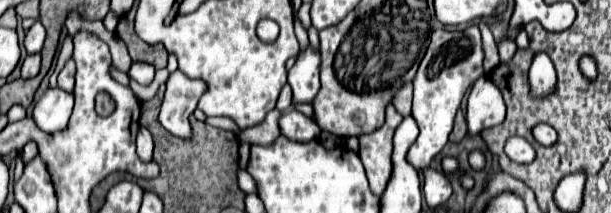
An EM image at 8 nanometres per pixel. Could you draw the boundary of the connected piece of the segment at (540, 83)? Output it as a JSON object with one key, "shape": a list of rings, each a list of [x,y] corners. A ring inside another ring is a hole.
{"shape":[[[537,54],[533,58],[531,70],[529,70],[529,86],[531,86],[533,98],[545,98],[555,92],[557,76],[555,76],[555,66],[549,56]]]}

